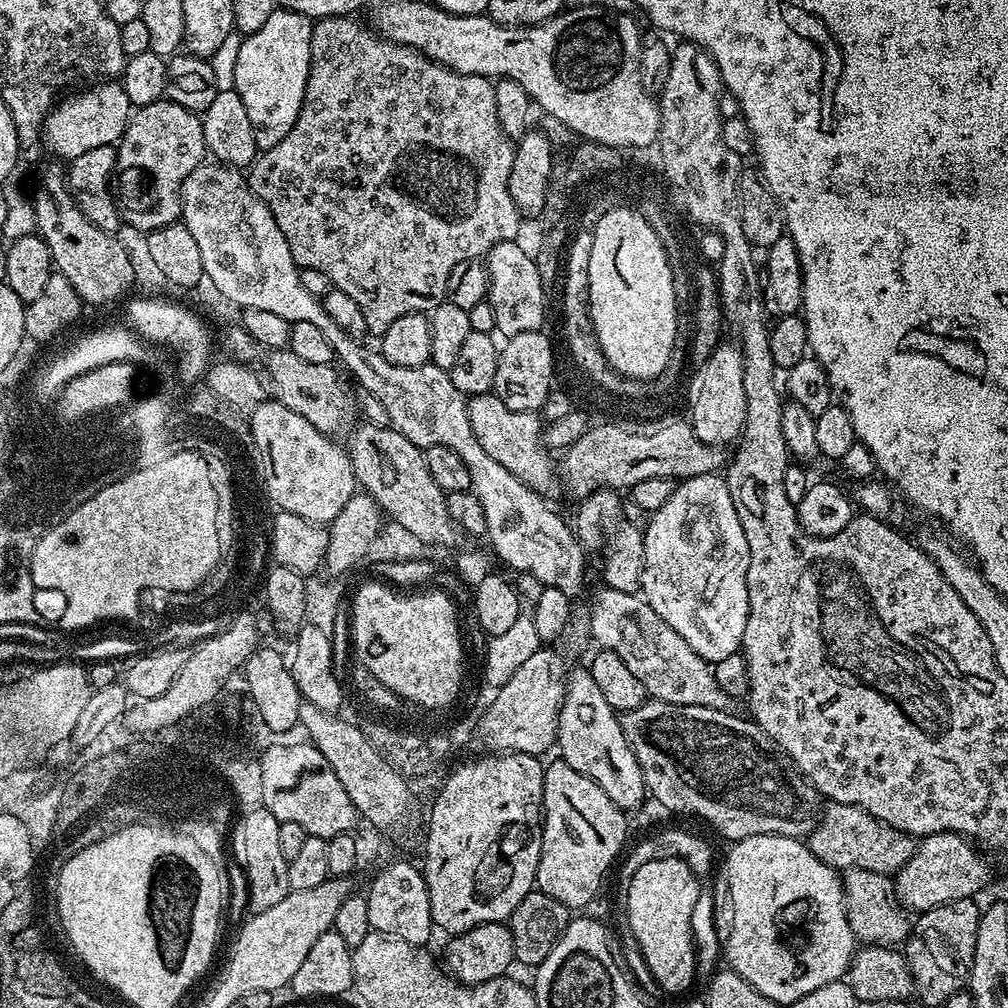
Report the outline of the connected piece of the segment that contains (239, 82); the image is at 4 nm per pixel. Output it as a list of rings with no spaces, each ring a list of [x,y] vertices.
[[[277,7],[274,14],[258,30],[247,33],[241,42],[238,60],[234,69],[234,88],[238,98],[242,98],[246,106],[246,114],[250,117],[250,126],[254,128],[254,142],[257,149],[273,148],[290,134],[294,122],[298,118],[298,110],[302,110],[302,98],[306,94],[308,71],[312,65],[312,25],[308,17]]]

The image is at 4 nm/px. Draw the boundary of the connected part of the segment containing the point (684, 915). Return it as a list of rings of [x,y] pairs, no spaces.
[[[654,858],[654,862],[646,862],[646,866],[638,866],[638,870],[634,870],[634,874],[632,875],[632,877],[630,879],[627,880],[626,882],[626,888],[628,888],[628,924],[626,924],[626,928],[627,928],[627,931],[630,931],[634,934],[634,938],[637,939],[637,942],[638,942],[638,949],[641,950],[641,954],[642,954],[642,957],[645,958],[645,962],[646,962],[646,966],[649,967],[649,970],[650,970],[650,974],[653,975],[653,978],[654,978],[654,982],[657,983],[657,986],[659,988],[659,991],[661,993],[663,993],[663,995],[665,996],[668,995],[668,996],[680,996],[680,997],[683,997],[685,994],[688,994],[688,993],[684,993],[683,992],[688,992],[691,990],[692,988],[692,983],[696,982],[697,983],[697,980],[698,980],[698,977],[696,975],[696,956],[697,956],[697,953],[696,953],[696,943],[695,941],[692,939],[692,932],[691,932],[691,918],[693,917],[693,909],[694,909],[694,902],[697,901],[698,899],[698,896],[699,896],[699,892],[700,892],[700,889],[702,887],[702,880],[701,880],[701,877],[699,876],[696,876],[694,874],[694,870],[690,870],[690,866],[686,866],[686,862],[682,862],[681,860],[679,860],[678,858]]]

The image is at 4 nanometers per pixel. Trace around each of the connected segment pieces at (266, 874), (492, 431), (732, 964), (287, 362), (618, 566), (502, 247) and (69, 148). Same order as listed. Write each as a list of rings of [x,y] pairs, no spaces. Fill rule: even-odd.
[[[270,809],[243,814],[231,825],[230,852],[236,855],[236,864],[244,871],[244,880],[248,883],[248,909],[251,914],[262,914],[262,910],[270,910],[288,893],[288,860],[278,846],[278,830],[280,820],[274,818]]]
[[[484,392],[481,396],[474,396],[468,400],[468,413],[470,414],[470,426],[478,437],[478,442],[494,462],[506,466],[514,478],[526,482],[530,490],[534,490],[540,496],[552,498],[556,491],[561,491],[562,484],[558,479],[558,468],[552,464],[553,453],[544,448],[540,437],[542,420],[537,413],[519,412],[510,410],[502,398],[498,398],[492,392]]]
[[[758,834],[750,838],[742,838],[731,845],[728,857],[724,860],[724,880],[728,883],[728,900],[732,903],[732,929],[726,934],[726,943],[723,945],[722,952],[727,958],[727,967],[738,973],[758,994],[766,994],[770,1002],[778,1002],[782,1006],[790,1006],[798,1002],[798,998],[806,998],[812,990],[818,990],[818,986],[826,986],[835,980],[843,980],[847,977],[848,968],[852,964],[853,957],[858,949],[856,935],[852,932],[852,927],[848,921],[848,910],[846,907],[846,897],[841,877],[837,869],[826,866],[808,849],[807,843],[803,839],[795,836],[775,836],[774,834]]]
[[[276,350],[271,353],[271,356],[270,388],[275,399],[282,402],[282,406],[294,410],[294,414],[302,414],[302,418],[306,418],[312,426],[318,426],[318,430],[331,437],[335,437],[336,432],[342,431],[344,427],[347,429],[357,419],[355,418],[356,400],[352,397],[353,385],[347,379],[344,381],[335,372],[332,364],[306,362],[291,350]]]
[[[600,488],[583,497],[579,501],[580,509],[576,512],[576,520],[574,519],[574,531],[580,543],[589,549],[608,544],[608,561],[604,564],[603,581],[607,587],[639,593],[644,573],[644,533],[624,517],[624,512],[620,509],[620,496],[619,491]]]
[[[516,240],[498,242],[486,253],[488,265],[488,300],[494,306],[496,332],[501,337],[538,332],[544,325],[546,289],[539,277],[535,259]]]
[[[97,82],[61,99],[53,107],[42,125],[43,147],[46,146],[54,155],[61,156],[56,157],[61,161],[71,162],[74,158],[78,158],[78,154],[86,154],[86,150],[95,150],[98,146],[115,146],[120,143],[133,111],[130,98],[126,98],[126,90],[119,82]]]

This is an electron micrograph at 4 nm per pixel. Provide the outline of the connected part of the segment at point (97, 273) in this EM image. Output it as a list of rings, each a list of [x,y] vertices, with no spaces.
[[[59,163],[56,164],[50,165],[41,174],[32,201],[36,232],[50,250],[55,271],[66,277],[74,290],[78,290],[85,305],[123,301],[132,292],[136,268],[123,242],[119,240],[121,237],[103,232],[94,226],[94,222],[90,222],[90,218],[86,218],[86,214],[82,214],[82,210],[78,210],[72,191],[68,188],[65,169]]]

